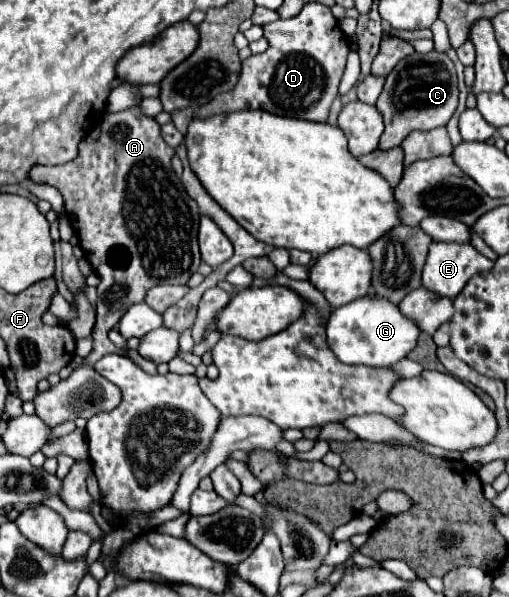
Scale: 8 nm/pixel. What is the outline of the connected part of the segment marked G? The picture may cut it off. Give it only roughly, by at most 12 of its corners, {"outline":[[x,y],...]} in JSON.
{"outline":[[360,297],[330,313],[342,363],[390,367],[420,329],[398,305]]}

